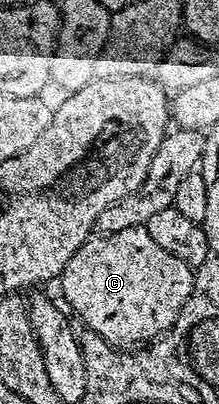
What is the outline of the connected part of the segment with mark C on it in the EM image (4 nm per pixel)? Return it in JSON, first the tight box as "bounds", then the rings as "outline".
{"bounds":[61,226,192,348],"outline":[[[138,226],[137,228],[125,228],[125,232],[92,237],[69,260],[69,264],[63,269],[61,283],[63,282],[63,294],[67,297],[68,304],[75,309],[76,315],[74,314],[74,317],[76,319],[79,317],[86,329],[97,332],[97,336],[101,336],[106,342],[110,342],[116,348],[131,348],[136,344],[150,343],[158,338],[160,334],[166,334],[171,329],[172,324],[177,320],[177,316],[185,304],[185,300],[191,294],[192,277],[192,267],[186,266],[181,260],[177,260],[177,256],[169,256],[169,252],[165,252],[165,248],[159,247],[158,244],[153,244],[153,236],[149,236],[149,232],[144,227]]]}

